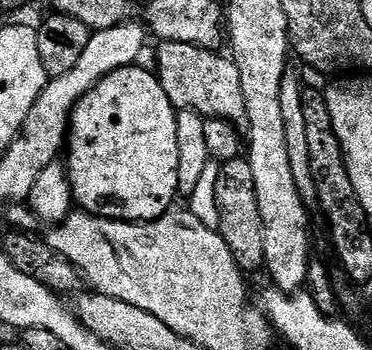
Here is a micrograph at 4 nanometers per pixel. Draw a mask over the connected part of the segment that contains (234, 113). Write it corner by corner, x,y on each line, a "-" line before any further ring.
162,42
156,49
156,75
175,109
187,108
199,112
203,118
226,120
235,126
245,125
244,86
240,86
240,70
229,55
218,56
222,54
188,42

